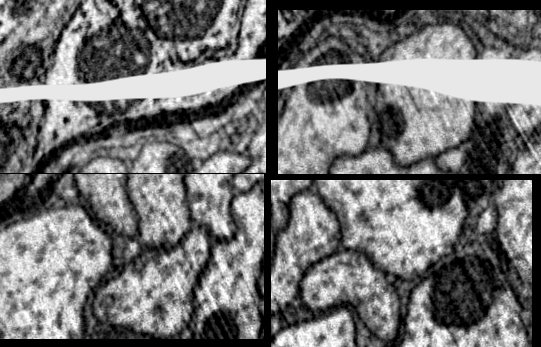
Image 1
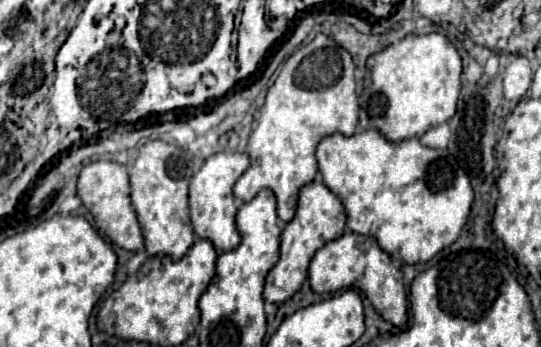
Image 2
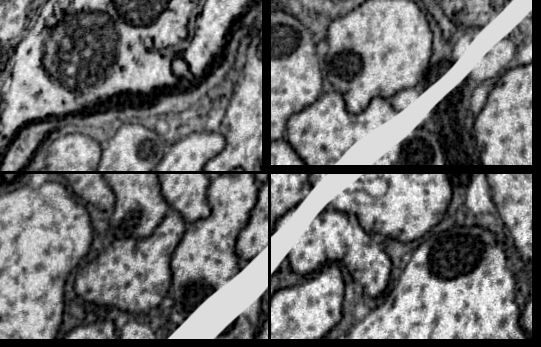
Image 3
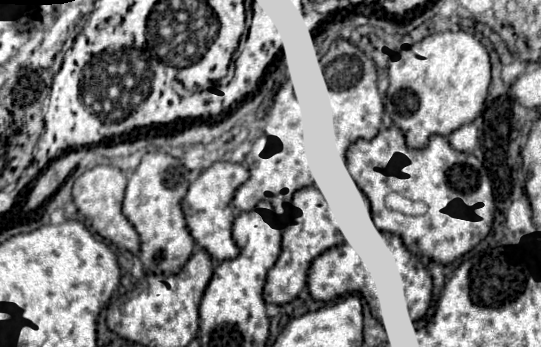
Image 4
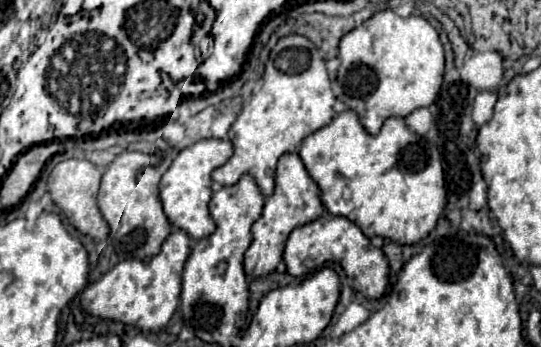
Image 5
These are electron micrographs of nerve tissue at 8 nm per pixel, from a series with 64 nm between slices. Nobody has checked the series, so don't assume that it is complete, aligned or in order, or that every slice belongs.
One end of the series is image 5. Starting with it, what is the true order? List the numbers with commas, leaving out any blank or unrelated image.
5, 3, 4, 1, 2

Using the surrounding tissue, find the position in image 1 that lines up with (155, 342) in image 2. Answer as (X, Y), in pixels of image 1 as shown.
(150, 333)

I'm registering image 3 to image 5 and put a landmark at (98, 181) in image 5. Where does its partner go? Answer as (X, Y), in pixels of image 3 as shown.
(98, 156)

